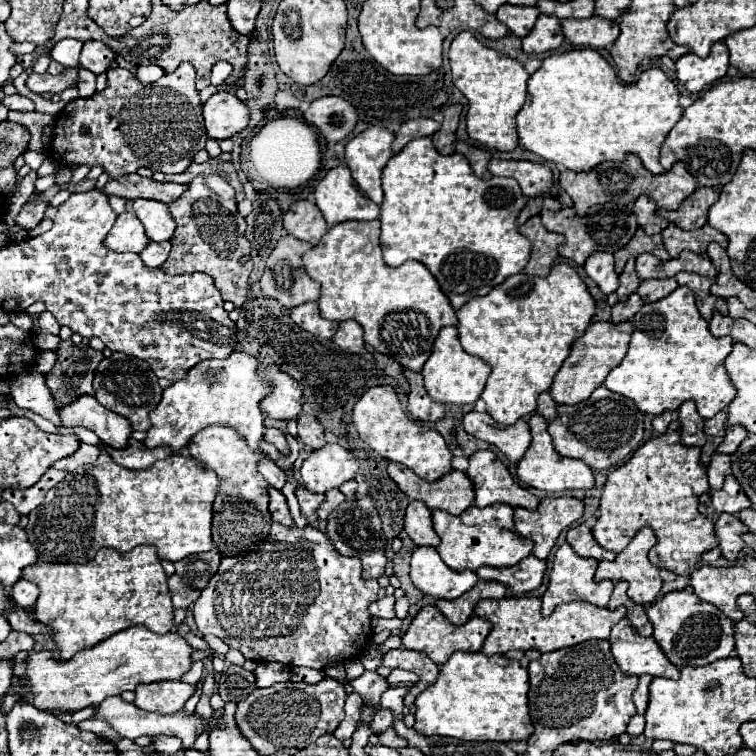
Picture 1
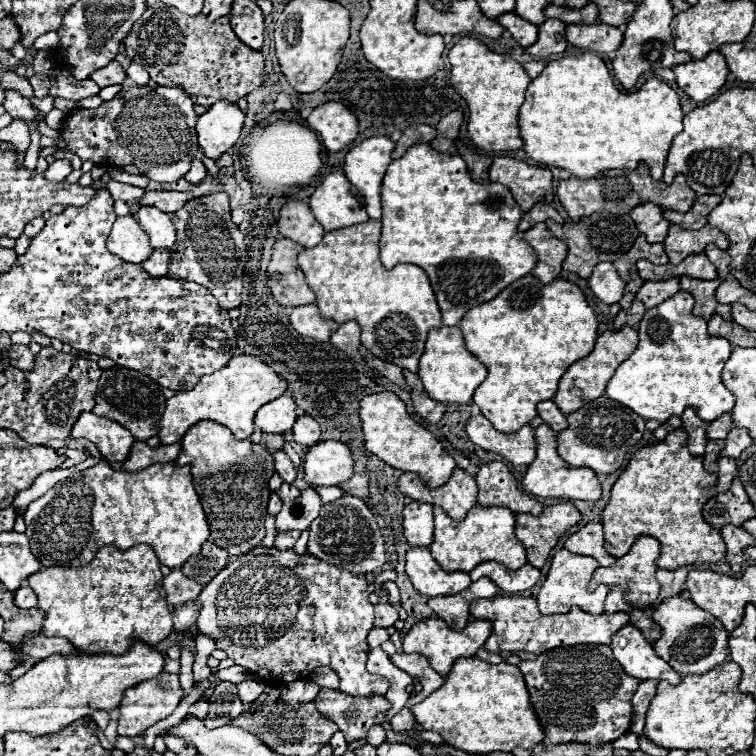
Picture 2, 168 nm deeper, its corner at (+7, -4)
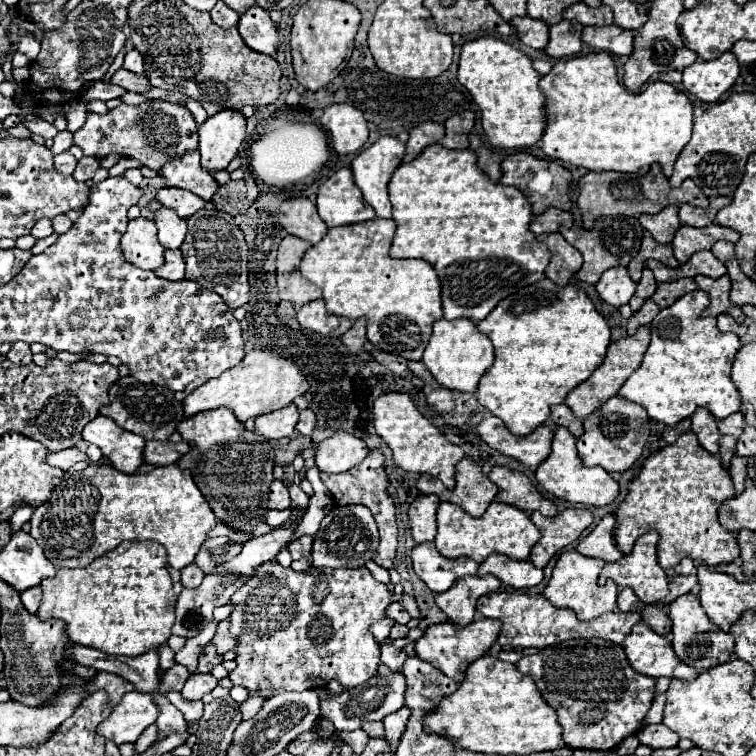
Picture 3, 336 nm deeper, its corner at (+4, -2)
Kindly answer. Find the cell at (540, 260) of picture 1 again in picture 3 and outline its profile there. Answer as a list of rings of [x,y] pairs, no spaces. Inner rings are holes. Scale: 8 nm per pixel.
[[[548,233],[548,235],[540,235],[540,241],[544,241],[552,253],[550,265],[546,267],[546,277],[552,279],[558,287],[566,285],[572,277],[574,271],[578,271],[578,267],[582,265],[582,255],[580,251],[570,245],[560,233]]]

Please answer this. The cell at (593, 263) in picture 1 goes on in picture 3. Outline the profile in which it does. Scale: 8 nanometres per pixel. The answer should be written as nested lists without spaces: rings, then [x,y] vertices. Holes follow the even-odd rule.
[[[616,265],[608,271],[604,271],[600,281],[596,283],[596,291],[608,305],[620,307],[620,305],[626,305],[630,301],[630,297],[634,295],[636,283],[630,279],[626,267]]]

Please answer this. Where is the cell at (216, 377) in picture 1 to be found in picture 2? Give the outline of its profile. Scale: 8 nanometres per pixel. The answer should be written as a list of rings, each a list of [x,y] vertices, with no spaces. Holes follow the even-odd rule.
[[[235,355],[227,367],[201,377],[191,391],[179,391],[167,401],[165,415],[159,421],[159,437],[161,441],[179,443],[191,425],[195,425],[201,419],[211,419],[229,427],[237,439],[247,439],[255,429],[253,417],[259,411],[259,407],[281,397],[285,389],[287,383],[261,359],[253,355]]]

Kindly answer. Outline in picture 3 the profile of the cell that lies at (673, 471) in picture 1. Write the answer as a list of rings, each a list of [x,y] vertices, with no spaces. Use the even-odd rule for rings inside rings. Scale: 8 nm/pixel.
[[[686,431],[678,437],[676,443],[666,445],[664,449],[652,453],[646,457],[640,473],[630,481],[626,499],[620,503],[616,509],[616,529],[614,529],[614,539],[616,545],[622,553],[630,553],[636,539],[648,531],[658,531],[660,533],[660,543],[658,543],[658,559],[664,569],[670,569],[678,565],[684,557],[690,557],[694,561],[704,561],[710,567],[716,567],[720,563],[730,563],[738,557],[738,543],[732,531],[726,531],[718,523],[718,507],[724,499],[734,497],[734,487],[732,479],[726,469],[720,465],[720,457],[708,453],[704,447],[700,447],[694,431]]]

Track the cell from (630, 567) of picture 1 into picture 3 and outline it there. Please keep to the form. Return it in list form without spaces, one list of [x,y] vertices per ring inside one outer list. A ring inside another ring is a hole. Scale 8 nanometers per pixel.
[[[648,531],[646,535],[642,535],[632,553],[624,555],[620,561],[616,563],[606,563],[602,573],[600,573],[600,583],[604,583],[604,579],[612,579],[618,587],[632,587],[634,593],[638,595],[638,599],[642,603],[658,603],[668,595],[668,577],[664,573],[664,569],[658,565],[656,559],[656,545],[658,545],[658,533],[656,531]]]

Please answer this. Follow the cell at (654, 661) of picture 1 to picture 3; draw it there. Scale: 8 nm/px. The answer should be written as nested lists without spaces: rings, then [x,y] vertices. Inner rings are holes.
[[[636,623],[624,637],[624,653],[632,669],[648,677],[692,681],[698,675],[674,655],[668,637],[656,635],[646,623]]]

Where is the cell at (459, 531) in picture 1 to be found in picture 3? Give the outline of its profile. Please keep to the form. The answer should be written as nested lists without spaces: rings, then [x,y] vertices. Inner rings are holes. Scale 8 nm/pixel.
[[[446,501],[440,503],[438,507],[438,535],[434,543],[436,543],[436,549],[448,559],[470,557],[476,563],[482,563],[482,559],[486,559],[488,555],[500,553],[510,559],[526,561],[530,557],[532,547],[538,543],[538,539],[540,539],[540,531],[536,529],[536,525],[522,509],[514,505],[492,501],[482,517],[470,517],[460,507]]]

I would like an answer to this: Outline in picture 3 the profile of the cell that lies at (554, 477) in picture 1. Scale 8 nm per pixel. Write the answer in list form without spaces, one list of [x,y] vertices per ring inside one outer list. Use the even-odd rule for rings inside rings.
[[[556,427],[554,439],[552,439],[552,451],[538,465],[536,481],[552,497],[558,497],[558,499],[564,499],[570,503],[588,503],[588,505],[596,505],[596,507],[612,503],[618,495],[618,483],[602,467],[586,467],[582,463],[582,459],[578,459],[574,441],[576,441],[576,437],[570,435],[570,431],[566,431],[564,427]]]

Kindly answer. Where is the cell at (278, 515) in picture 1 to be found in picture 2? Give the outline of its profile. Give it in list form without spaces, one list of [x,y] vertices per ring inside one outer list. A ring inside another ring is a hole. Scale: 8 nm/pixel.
[[[279,533],[279,535],[275,537],[275,547],[277,547],[277,549],[293,549],[295,541],[299,539],[299,535],[301,535],[301,533]]]

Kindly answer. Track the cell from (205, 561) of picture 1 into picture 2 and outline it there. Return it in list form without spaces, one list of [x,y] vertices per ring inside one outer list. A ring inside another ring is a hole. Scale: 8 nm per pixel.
[[[207,541],[205,555],[195,555],[181,567],[181,571],[199,585],[207,585],[207,581],[211,581],[211,577],[215,577],[229,561],[229,553],[219,549],[215,543],[211,547],[209,545],[211,543]]]

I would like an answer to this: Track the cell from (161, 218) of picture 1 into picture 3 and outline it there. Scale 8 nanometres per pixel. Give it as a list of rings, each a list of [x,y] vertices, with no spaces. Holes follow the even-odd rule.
[[[160,207],[154,213],[154,223],[158,227],[158,239],[166,249],[178,249],[182,245],[186,235],[186,221],[172,209]]]

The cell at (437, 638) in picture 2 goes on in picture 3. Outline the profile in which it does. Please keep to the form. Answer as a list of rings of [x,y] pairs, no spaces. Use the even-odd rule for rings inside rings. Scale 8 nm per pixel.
[[[478,619],[466,627],[456,627],[454,623],[438,623],[438,625],[430,625],[424,631],[424,635],[414,643],[414,649],[420,659],[432,663],[444,675],[448,675],[450,679],[460,683],[464,679],[466,667],[474,659],[486,655],[486,651],[492,647],[492,643],[498,637],[498,631],[500,631],[498,619]]]

